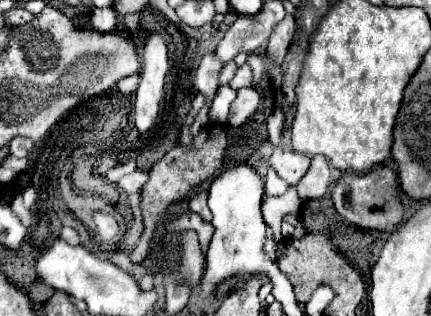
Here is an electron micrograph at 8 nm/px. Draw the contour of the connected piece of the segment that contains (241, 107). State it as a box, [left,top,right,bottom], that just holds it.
[228,88,260,126]

